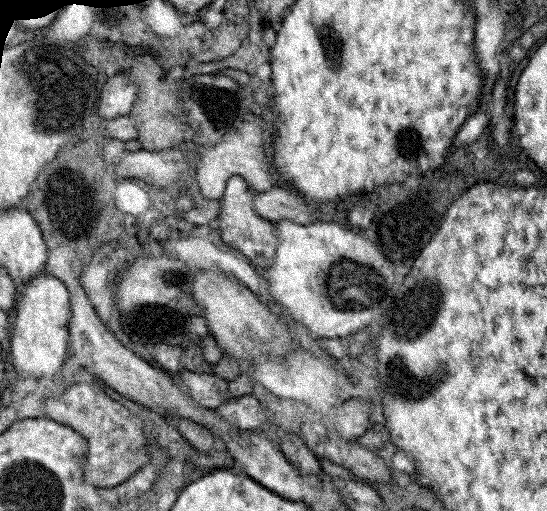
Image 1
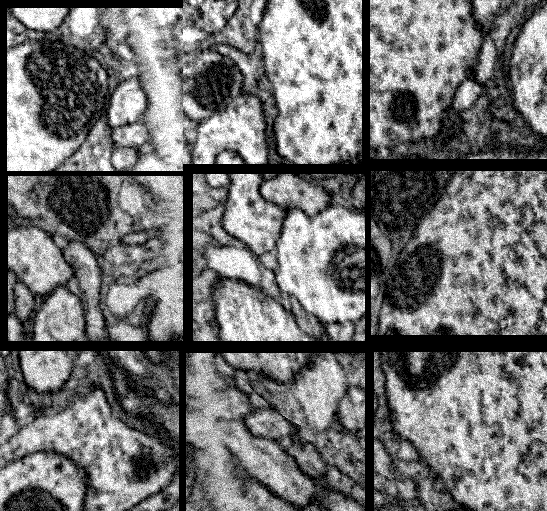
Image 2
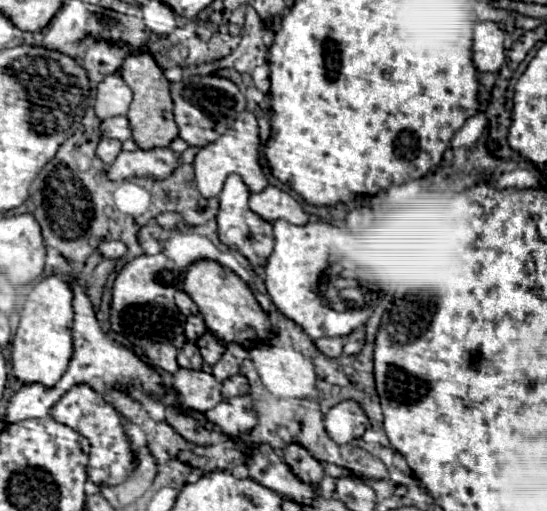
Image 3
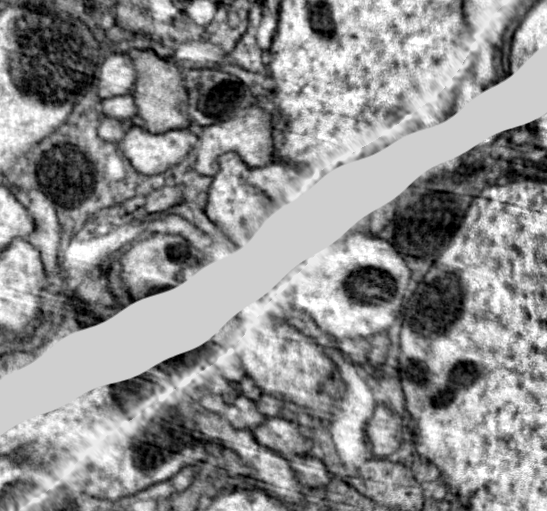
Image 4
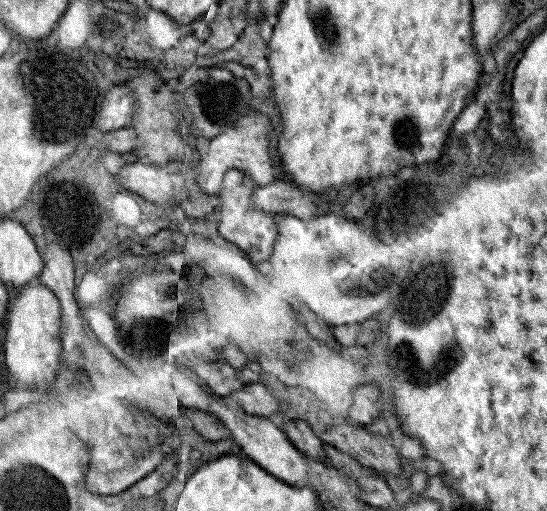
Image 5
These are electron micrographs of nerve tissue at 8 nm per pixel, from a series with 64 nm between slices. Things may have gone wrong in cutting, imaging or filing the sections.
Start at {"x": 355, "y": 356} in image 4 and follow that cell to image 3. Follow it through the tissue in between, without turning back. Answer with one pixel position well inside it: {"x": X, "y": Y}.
{"x": 333, "y": 348}

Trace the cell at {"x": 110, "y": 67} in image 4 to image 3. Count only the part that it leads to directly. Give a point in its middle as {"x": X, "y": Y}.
{"x": 113, "y": 99}

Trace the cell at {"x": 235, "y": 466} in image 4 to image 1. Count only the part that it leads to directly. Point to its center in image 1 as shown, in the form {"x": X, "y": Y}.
{"x": 201, "y": 439}

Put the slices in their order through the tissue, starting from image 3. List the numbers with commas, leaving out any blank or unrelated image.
3, 1, 5, 2, 4

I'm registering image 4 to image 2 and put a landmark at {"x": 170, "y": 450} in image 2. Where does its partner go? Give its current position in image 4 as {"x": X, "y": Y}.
{"x": 177, "y": 440}

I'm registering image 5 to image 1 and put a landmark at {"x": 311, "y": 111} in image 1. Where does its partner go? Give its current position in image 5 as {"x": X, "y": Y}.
{"x": 306, "y": 104}

